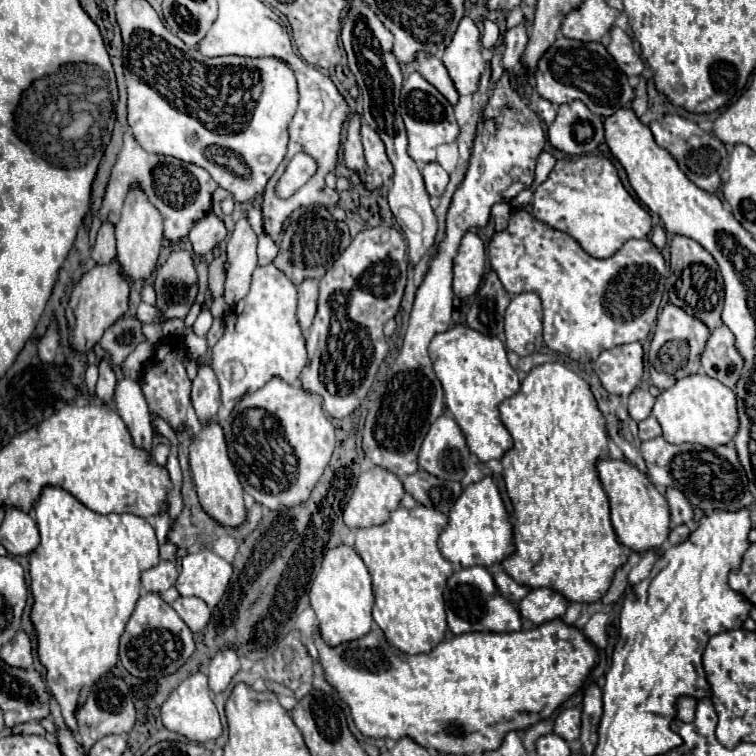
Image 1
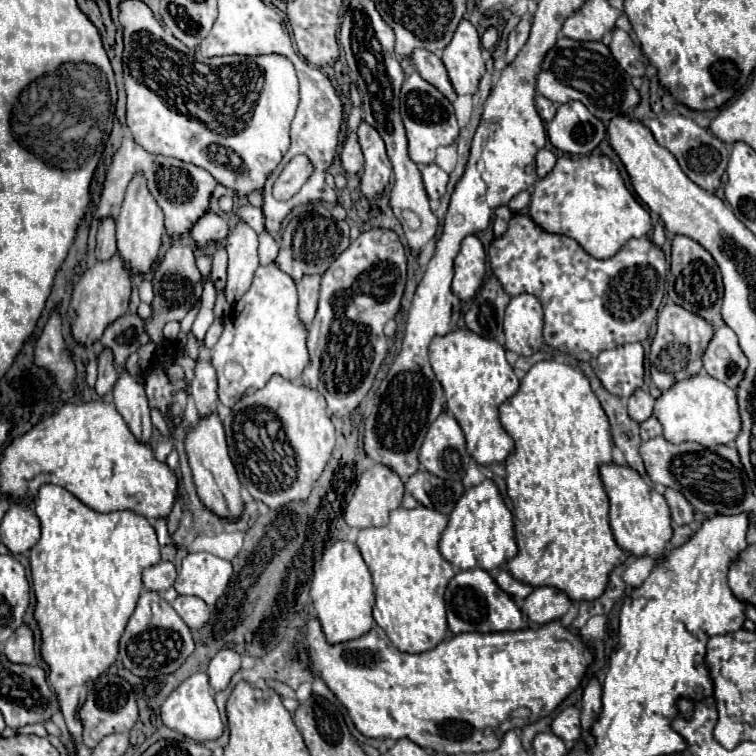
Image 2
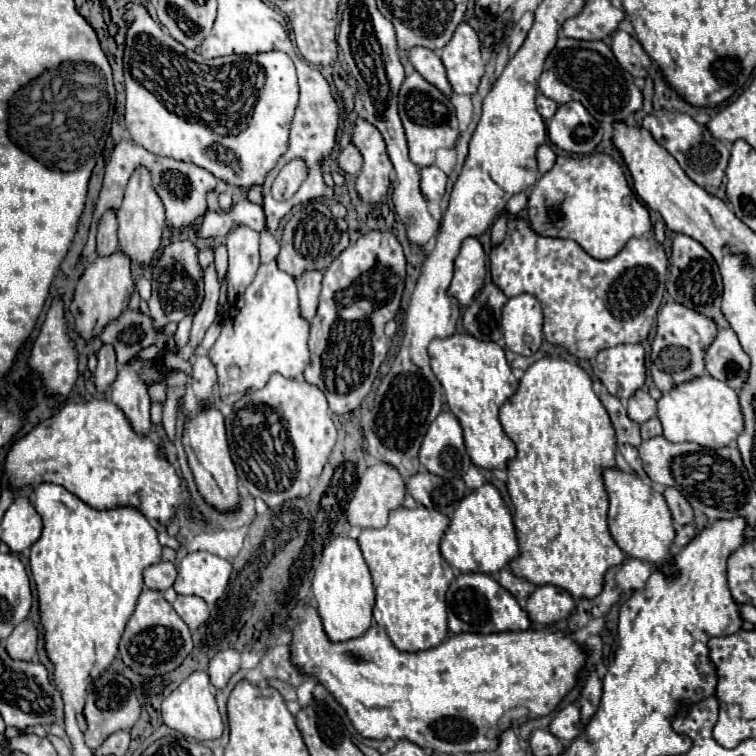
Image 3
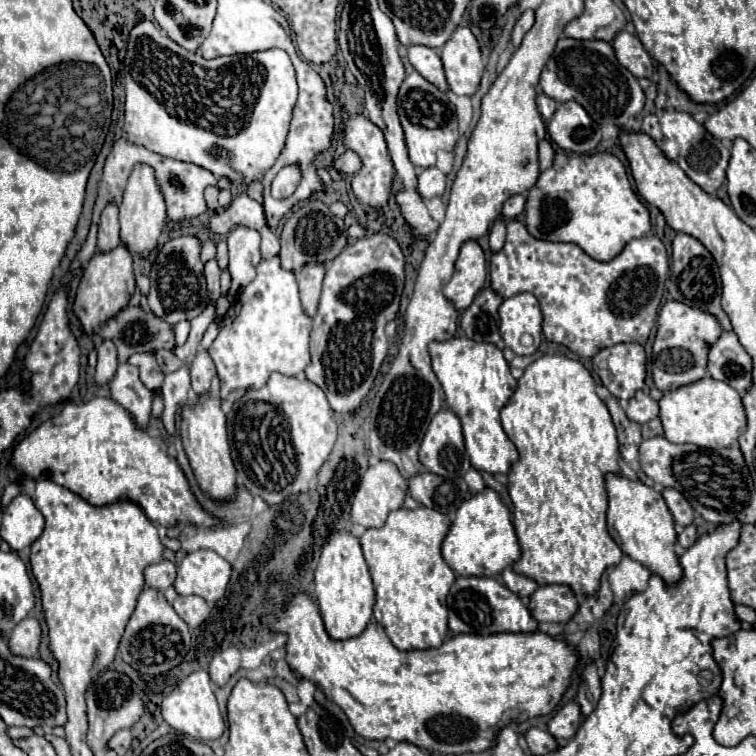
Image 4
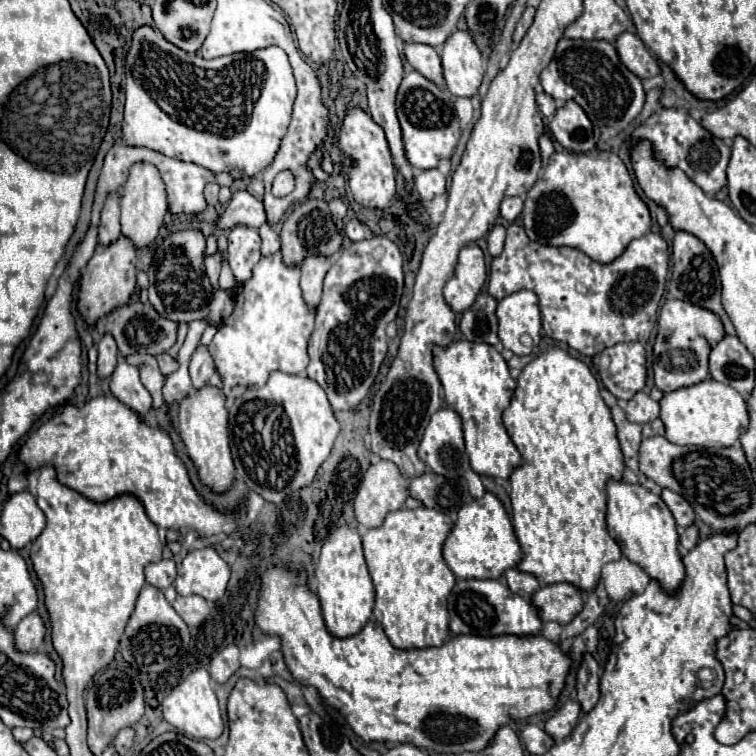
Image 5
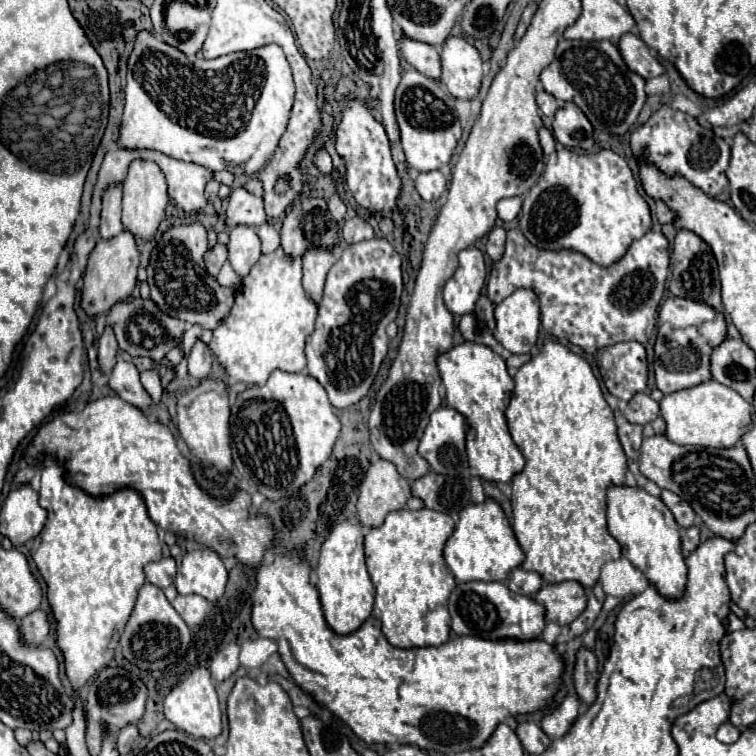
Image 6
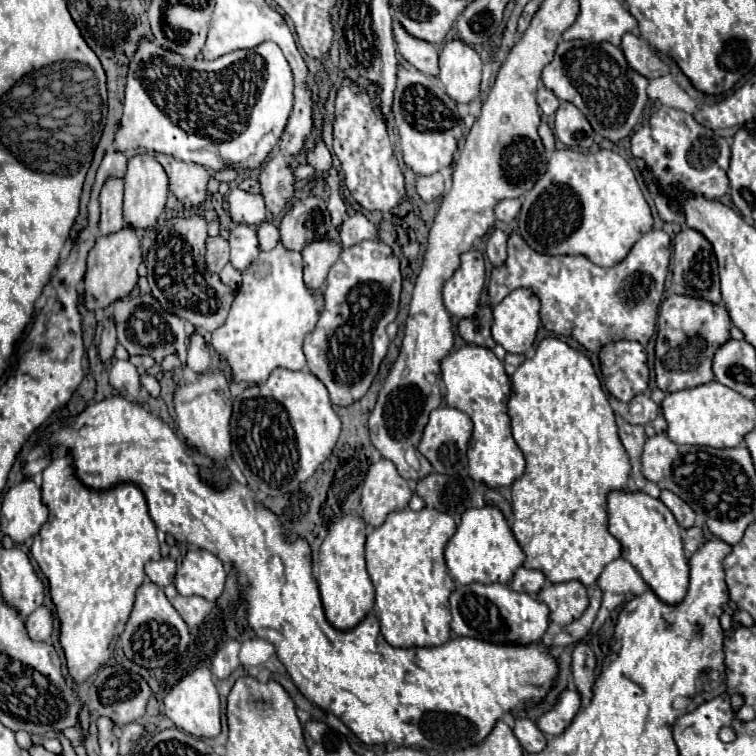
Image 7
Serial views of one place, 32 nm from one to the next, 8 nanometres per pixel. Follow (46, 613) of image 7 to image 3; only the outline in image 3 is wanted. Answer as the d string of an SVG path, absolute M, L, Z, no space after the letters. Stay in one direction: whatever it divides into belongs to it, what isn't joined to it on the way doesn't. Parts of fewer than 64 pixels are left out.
M30 618L18 624L4 642L8 654L16 660L36 660L36 644L38 644L38 628Z

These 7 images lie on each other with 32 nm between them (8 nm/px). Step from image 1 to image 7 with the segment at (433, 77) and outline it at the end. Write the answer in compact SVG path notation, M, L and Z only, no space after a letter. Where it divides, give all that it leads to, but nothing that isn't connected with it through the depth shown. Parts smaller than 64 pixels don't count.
M394 20L392 32L394 32L398 52L406 58L406 62L410 62L414 68L418 68L428 76L438 74L438 50L432 44L422 42L420 38L408 34L398 20Z

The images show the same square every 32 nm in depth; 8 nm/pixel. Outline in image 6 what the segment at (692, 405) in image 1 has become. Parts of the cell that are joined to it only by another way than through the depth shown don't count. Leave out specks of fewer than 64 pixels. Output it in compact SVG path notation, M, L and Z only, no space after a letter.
M708 380L698 386L678 390L666 394L660 402L662 418L666 420L666 438L678 444L694 444L694 446L712 446L712 448L732 448L740 442L742 434L750 430L750 422L754 418L754 408L748 400L744 400L736 390Z

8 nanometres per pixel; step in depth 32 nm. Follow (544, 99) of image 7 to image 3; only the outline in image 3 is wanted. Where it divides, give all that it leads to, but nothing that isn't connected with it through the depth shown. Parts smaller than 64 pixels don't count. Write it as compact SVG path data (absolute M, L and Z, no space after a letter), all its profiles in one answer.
M538 92L538 94L536 94L536 108L538 108L538 112L540 112L540 116L542 116L544 120L550 120L550 118L554 116L558 104L556 104L554 100L550 100L550 98L546 98L544 94Z

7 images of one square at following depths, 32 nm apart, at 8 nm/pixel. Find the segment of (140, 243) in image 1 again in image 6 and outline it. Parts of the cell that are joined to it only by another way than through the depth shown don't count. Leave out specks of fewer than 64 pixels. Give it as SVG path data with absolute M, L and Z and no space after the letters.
M134 160L128 168L128 176L124 180L124 198L122 198L122 224L124 230L132 232L136 238L146 240L152 238L158 230L160 218L164 216L166 204L168 204L168 192L166 192L166 178L156 162L150 160Z

